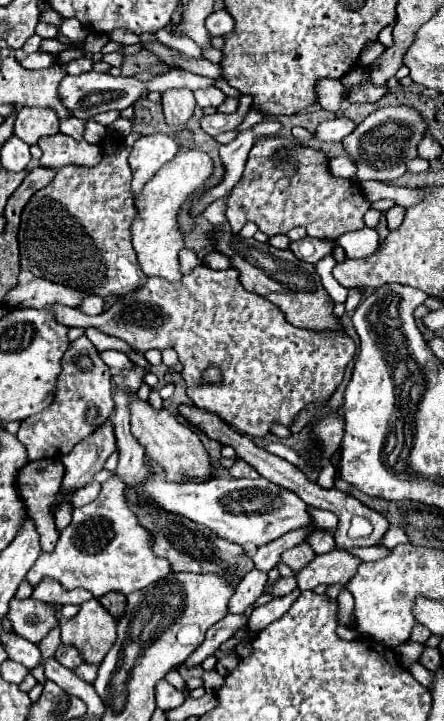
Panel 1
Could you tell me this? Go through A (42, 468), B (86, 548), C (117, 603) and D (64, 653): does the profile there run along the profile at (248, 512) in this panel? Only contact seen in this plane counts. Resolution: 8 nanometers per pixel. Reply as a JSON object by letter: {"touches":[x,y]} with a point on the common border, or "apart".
{"A":"apart","B":{"touches":[125,496]},"C":"apart","D":"apart"}

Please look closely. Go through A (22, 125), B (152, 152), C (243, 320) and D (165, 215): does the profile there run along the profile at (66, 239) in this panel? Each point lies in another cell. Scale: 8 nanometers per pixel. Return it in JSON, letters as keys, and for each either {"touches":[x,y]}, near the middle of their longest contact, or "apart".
{"A":"apart","B":{"touches":[131,172]},"C":{"touches":[130,291]},"D":{"touches":[131,239]}}

